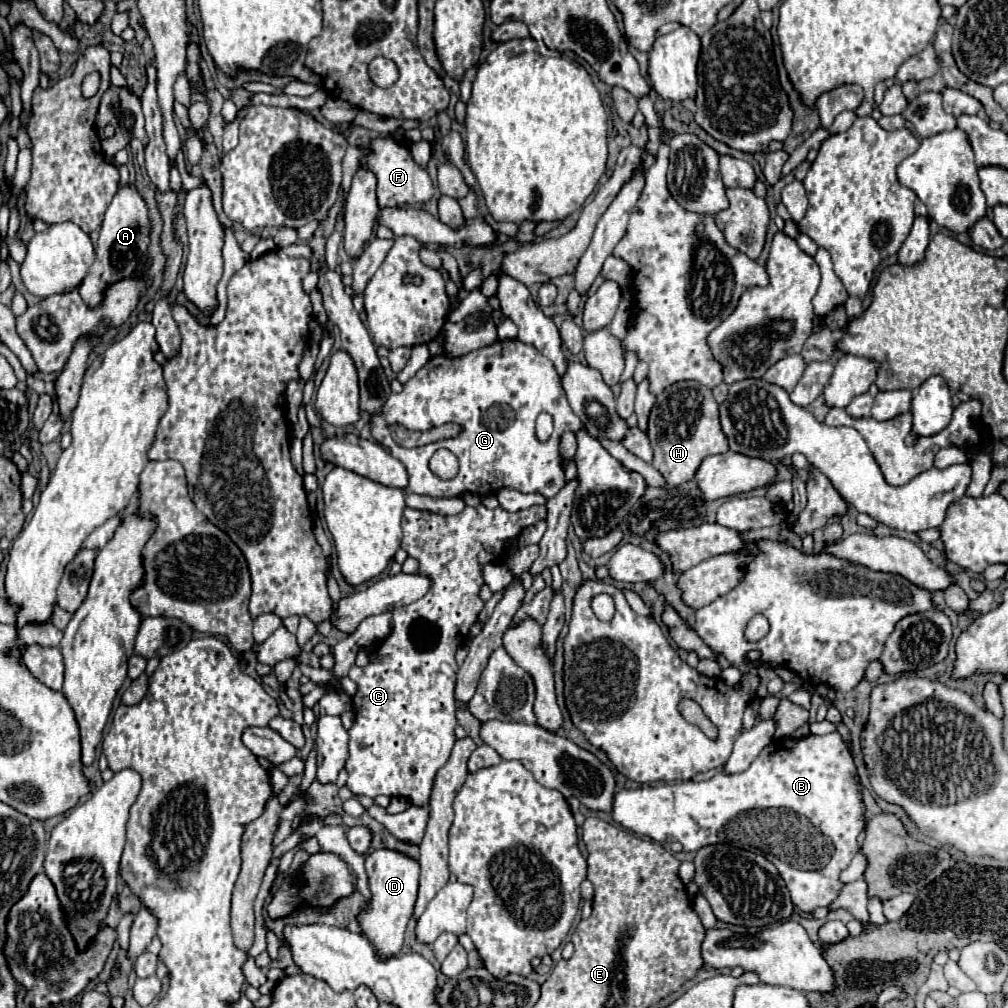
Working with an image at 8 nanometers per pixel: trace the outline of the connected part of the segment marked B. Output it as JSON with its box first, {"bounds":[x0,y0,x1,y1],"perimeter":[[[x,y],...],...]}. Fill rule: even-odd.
{"bounds":[612,733,866,913],"perimeter":[[[830,733],[830,735],[806,735],[802,739],[796,739],[792,743],[792,737],[784,737],[784,739],[774,739],[770,745],[766,745],[760,755],[752,761],[752,765],[742,771],[742,773],[736,773],[736,775],[714,775],[712,779],[708,781],[682,781],[682,783],[666,783],[666,785],[644,785],[642,789],[622,789],[614,795],[614,807],[612,807],[612,819],[638,833],[638,835],[646,835],[658,843],[666,843],[666,841],[680,841],[684,851],[698,851],[706,845],[712,845],[712,843],[728,843],[728,845],[734,845],[734,847],[746,847],[750,849],[752,853],[760,853],[762,857],[766,857],[770,863],[776,865],[778,873],[782,875],[788,891],[790,891],[790,897],[792,897],[792,903],[796,907],[800,907],[802,911],[806,913],[812,913],[816,907],[828,907],[840,893],[842,889],[842,883],[838,881],[838,873],[842,869],[846,869],[846,865],[850,865],[852,857],[860,851],[858,847],[858,835],[862,833],[864,825],[866,825],[866,805],[862,801],[862,787],[860,787],[860,781],[858,781],[858,771],[856,771],[856,765],[854,765],[854,759],[852,759],[852,753],[848,749],[848,745],[844,743],[844,739],[840,737],[840,733]]]}

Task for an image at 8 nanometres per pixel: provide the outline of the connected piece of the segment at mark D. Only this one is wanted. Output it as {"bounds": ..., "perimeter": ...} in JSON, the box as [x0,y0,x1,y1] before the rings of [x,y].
{"bounds":[358,849,420,961],"perimeter":[[[378,849],[366,857],[366,873],[368,873],[368,885],[370,885],[372,897],[366,903],[366,909],[358,915],[358,925],[364,933],[364,937],[374,947],[376,955],[386,961],[386,959],[394,957],[396,953],[400,953],[400,949],[402,949],[404,931],[414,913],[420,869],[418,869],[418,861],[406,857],[398,851]]]}

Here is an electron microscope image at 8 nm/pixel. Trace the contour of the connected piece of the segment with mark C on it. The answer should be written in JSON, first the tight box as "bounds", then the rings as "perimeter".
{"bounds":[346,505,546,807],"perimeter":[[[476,505],[464,507],[464,511],[450,517],[410,507],[404,511],[402,549],[408,553],[408,557],[414,557],[420,563],[418,573],[428,577],[432,585],[422,599],[394,609],[392,631],[376,647],[378,659],[370,661],[366,667],[352,667],[348,673],[348,677],[358,685],[358,691],[352,697],[356,719],[348,731],[350,755],[346,761],[346,785],[354,795],[406,797],[416,807],[428,805],[436,771],[448,761],[456,741],[454,685],[458,665],[454,661],[454,653],[460,647],[460,643],[468,639],[470,627],[474,625],[478,613],[484,607],[484,601],[480,599],[480,589],[484,585],[482,569],[488,563],[504,563],[504,557],[508,555],[508,543],[514,541],[522,533],[522,529],[542,519],[546,519],[546,505],[534,505],[516,513],[510,513],[502,507],[488,509],[484,505]]]}

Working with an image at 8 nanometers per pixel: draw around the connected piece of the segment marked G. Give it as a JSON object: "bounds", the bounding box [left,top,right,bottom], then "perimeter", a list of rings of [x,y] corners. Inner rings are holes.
{"bounds":[370,339,582,499],"perimeter":[[[518,339],[512,341],[496,341],[494,345],[470,351],[462,357],[446,357],[436,355],[432,357],[402,389],[402,393],[392,393],[382,411],[370,419],[370,433],[372,437],[384,445],[398,461],[408,471],[408,485],[406,493],[420,493],[420,495],[430,495],[430,497],[458,497],[464,493],[476,493],[476,495],[494,495],[498,489],[510,485],[512,489],[518,489],[522,493],[540,493],[546,499],[554,497],[564,481],[564,469],[562,469],[562,455],[560,455],[560,437],[564,431],[578,431],[582,427],[582,421],[574,415],[570,409],[564,389],[560,385],[560,377],[548,357],[544,357],[536,347],[526,345]],[[546,411],[554,419],[554,433],[548,441],[540,443],[534,435],[534,423],[536,417]],[[448,421],[454,421],[464,427],[462,435],[456,439],[446,439],[438,441],[432,445],[416,447],[416,449],[404,449],[398,447],[390,435],[390,425],[404,425],[410,431],[429,431],[432,427],[444,425]],[[440,447],[450,449],[458,461],[460,461],[460,471],[454,479],[440,479],[428,469],[428,459],[432,457],[434,451]]]}

